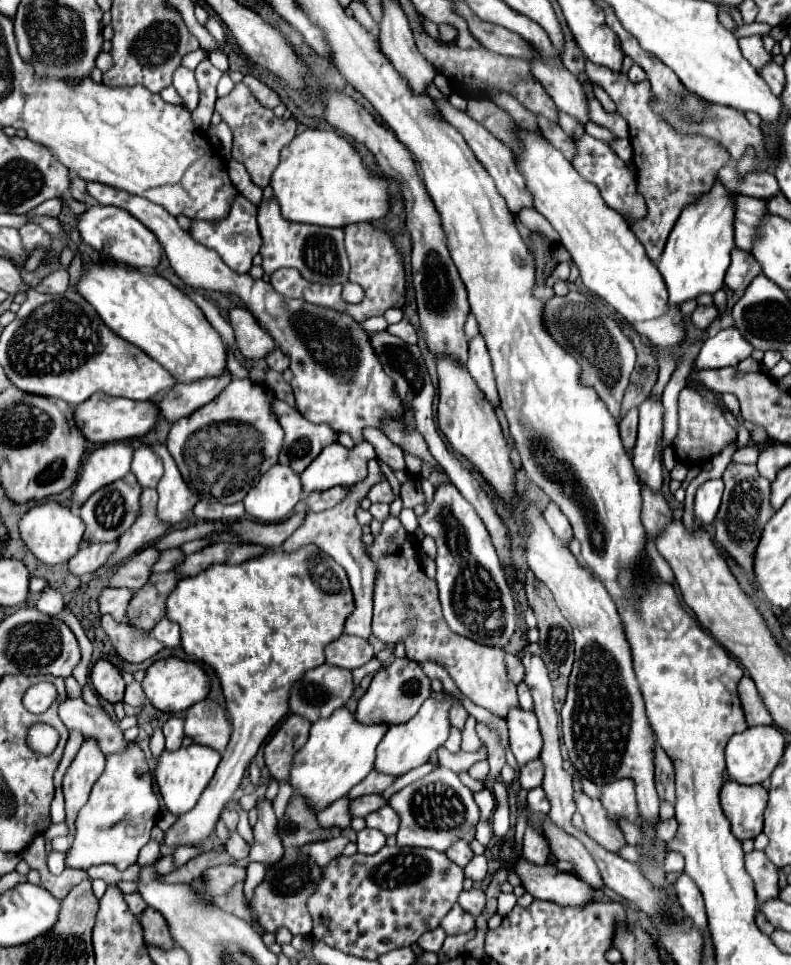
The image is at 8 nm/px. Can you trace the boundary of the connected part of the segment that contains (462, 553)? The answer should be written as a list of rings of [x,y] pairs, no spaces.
[[[442,483],[434,493],[434,503],[422,517],[418,517],[418,523],[424,535],[434,537],[438,547],[436,583],[448,627],[476,643],[506,647],[516,629],[514,593],[506,581],[492,539],[474,507],[452,483]]]

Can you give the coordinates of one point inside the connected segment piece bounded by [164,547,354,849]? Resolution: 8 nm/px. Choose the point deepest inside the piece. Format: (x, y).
(260, 625)

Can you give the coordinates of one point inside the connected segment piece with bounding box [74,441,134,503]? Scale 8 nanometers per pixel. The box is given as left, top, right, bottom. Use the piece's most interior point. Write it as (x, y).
(106, 464)

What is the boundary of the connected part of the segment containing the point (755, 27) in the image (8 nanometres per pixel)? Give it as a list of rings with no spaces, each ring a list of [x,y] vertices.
[[[754,22],[751,24],[737,26],[736,31],[733,31],[733,34],[737,39],[756,34],[764,36],[768,35],[771,29],[772,28],[767,24]]]

